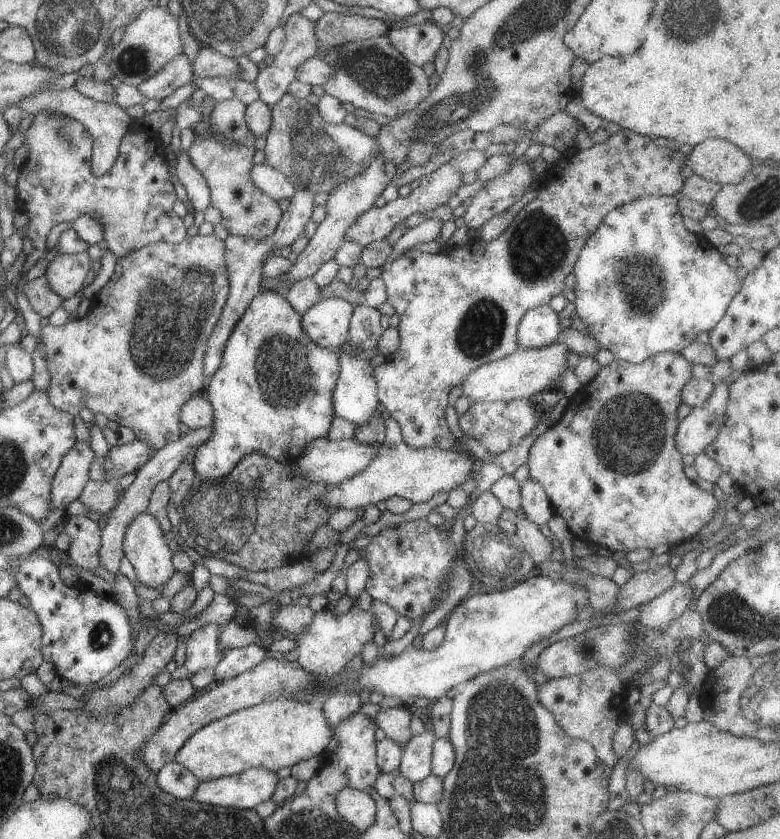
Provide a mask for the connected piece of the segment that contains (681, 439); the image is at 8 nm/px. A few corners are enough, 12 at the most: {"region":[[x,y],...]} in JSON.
{"region":[[729,382],[711,394],[677,425],[674,447],[697,456],[724,422]]}

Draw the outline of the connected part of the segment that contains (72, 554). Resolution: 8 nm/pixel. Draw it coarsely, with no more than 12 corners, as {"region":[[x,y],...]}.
{"region":[[71,516],[61,530],[66,556],[79,568],[98,567],[100,529]]}

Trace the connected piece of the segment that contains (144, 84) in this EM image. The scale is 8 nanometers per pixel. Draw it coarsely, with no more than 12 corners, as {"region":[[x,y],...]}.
{"region":[[181,53],[136,88],[160,100],[192,79]]}

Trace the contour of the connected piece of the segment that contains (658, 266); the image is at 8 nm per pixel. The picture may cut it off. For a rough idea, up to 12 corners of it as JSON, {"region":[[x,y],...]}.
{"region":[[674,196],[610,210],[572,270],[632,365],[711,330],[742,280]]}

